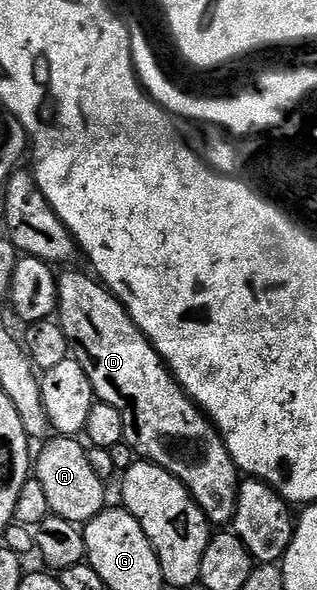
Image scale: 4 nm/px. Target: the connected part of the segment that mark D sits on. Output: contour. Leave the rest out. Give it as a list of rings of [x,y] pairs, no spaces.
[[[87,271],[63,272],[59,273],[56,281],[56,302],[58,319],[68,339],[71,359],[78,361],[82,370],[86,370],[86,378],[90,378],[90,386],[94,386],[97,401],[114,406],[114,410],[122,414],[124,443],[130,445],[137,457],[162,466],[174,474],[174,478],[181,480],[192,491],[192,497],[198,502],[209,525],[231,525],[236,509],[236,488],[242,476],[232,461],[226,442],[220,437],[220,431],[180,389],[180,384],[172,377],[172,371],[164,359],[141,334],[140,327],[129,318],[128,310],[122,307],[99,279],[93,278]]]

